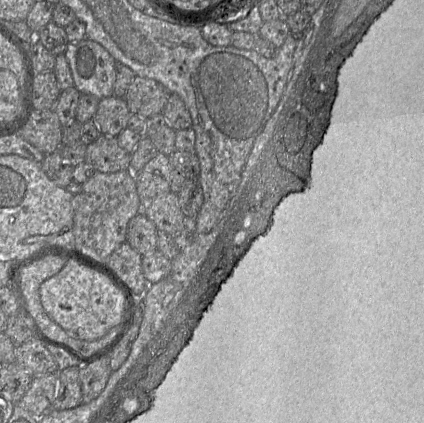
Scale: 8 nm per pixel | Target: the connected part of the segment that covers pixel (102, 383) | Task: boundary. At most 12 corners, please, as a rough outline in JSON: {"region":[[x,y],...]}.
{"region":[[108,351],[80,367],[82,403],[104,390],[112,373]]}

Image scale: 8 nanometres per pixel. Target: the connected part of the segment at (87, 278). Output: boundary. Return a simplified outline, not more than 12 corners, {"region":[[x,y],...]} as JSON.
{"region":[[70,258],[40,300],[66,332],[95,339],[119,321],[124,295]]}

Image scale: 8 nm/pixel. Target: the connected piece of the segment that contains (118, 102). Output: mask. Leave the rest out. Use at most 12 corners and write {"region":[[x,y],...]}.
{"region":[[125,99],[99,100],[94,121],[101,135],[117,137],[130,115]]}

